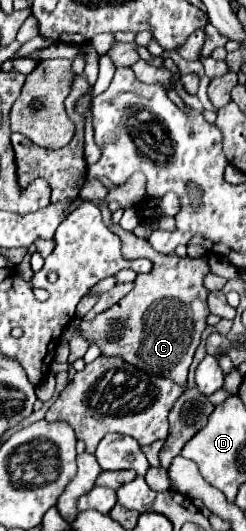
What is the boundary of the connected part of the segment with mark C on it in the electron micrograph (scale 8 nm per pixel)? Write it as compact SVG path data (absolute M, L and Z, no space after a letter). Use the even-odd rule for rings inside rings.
M93 200L93 203L100 208L105 223L121 235L123 253L147 257L153 263L153 269L145 275L137 275L135 287L107 311L95 315L93 319L73 319L65 327L63 339L71 341L77 329L89 343L101 349L101 355L119 355L143 371L153 371L155 375L165 375L175 383L185 385L201 333L207 327L205 319L209 309L205 299L209 291L203 287L203 277L209 273L207 259L177 257L175 253L163 255L155 251L147 239L139 239L133 233L123 231L119 225L109 223L111 211L100 200Z

